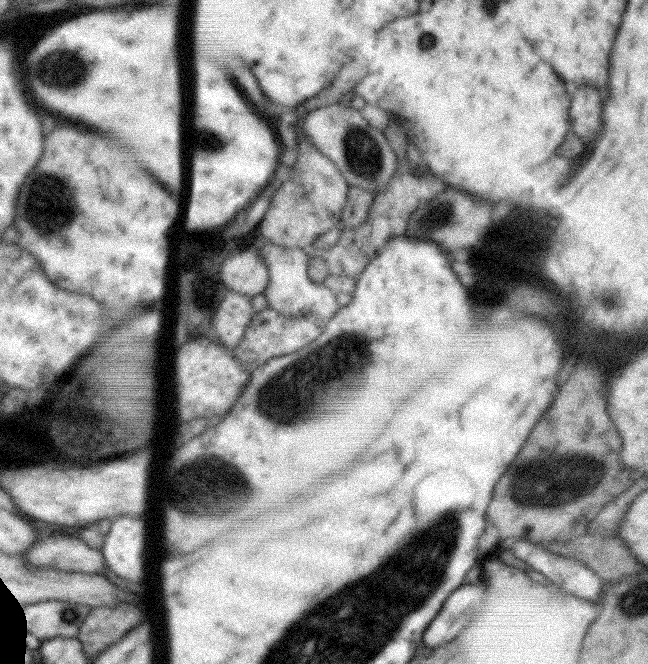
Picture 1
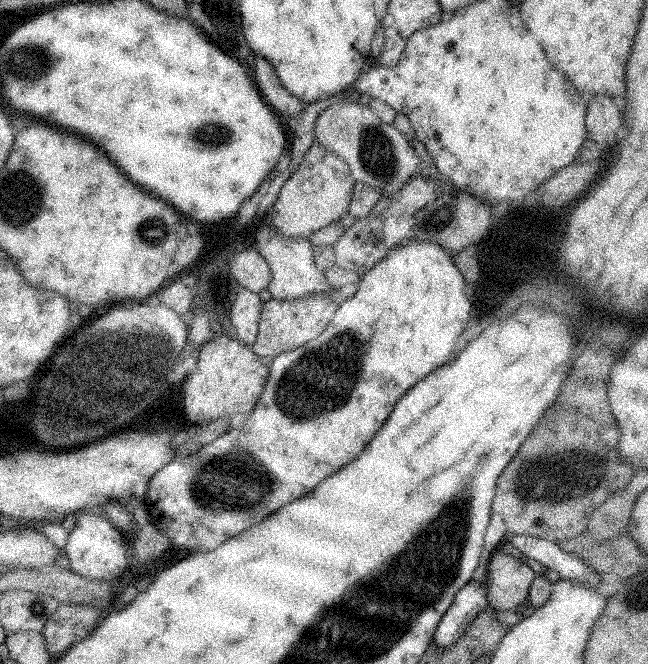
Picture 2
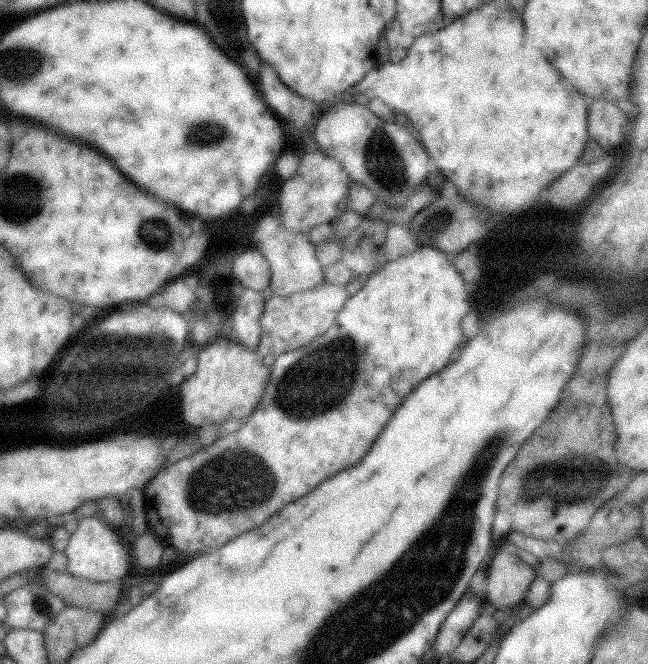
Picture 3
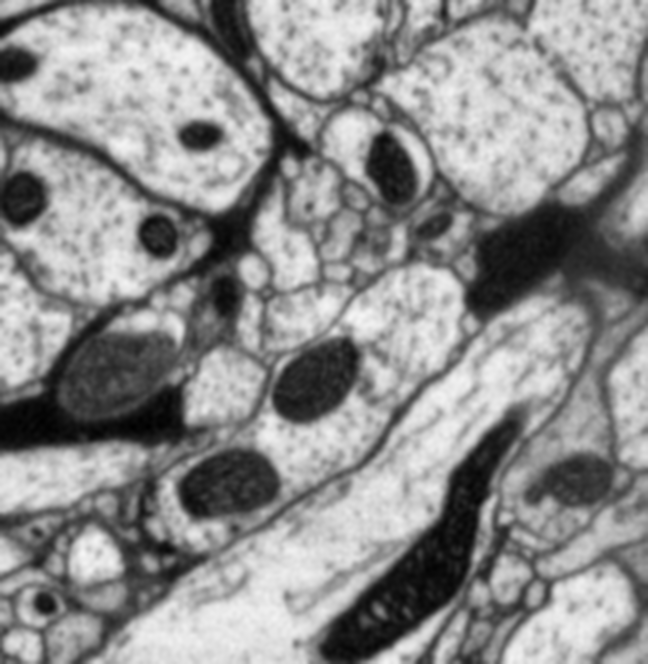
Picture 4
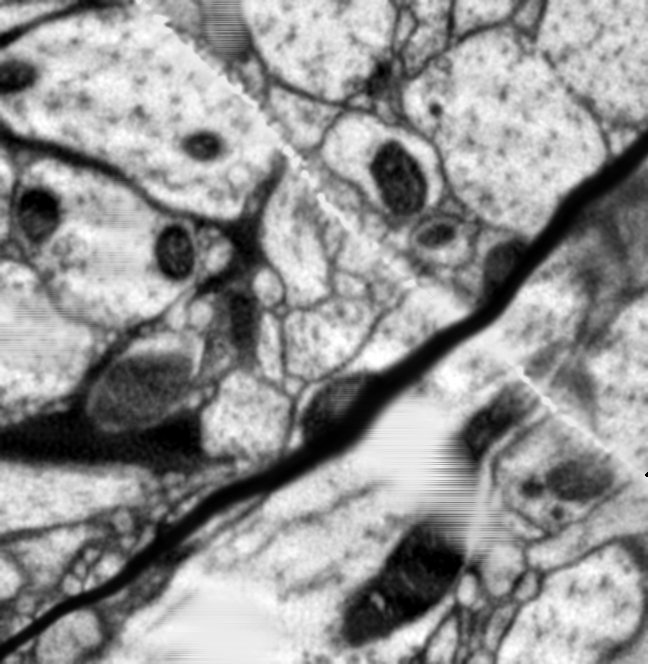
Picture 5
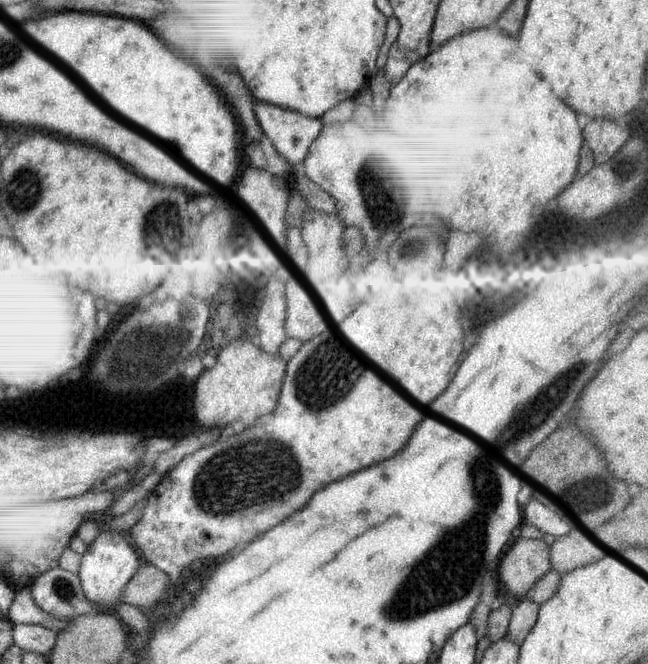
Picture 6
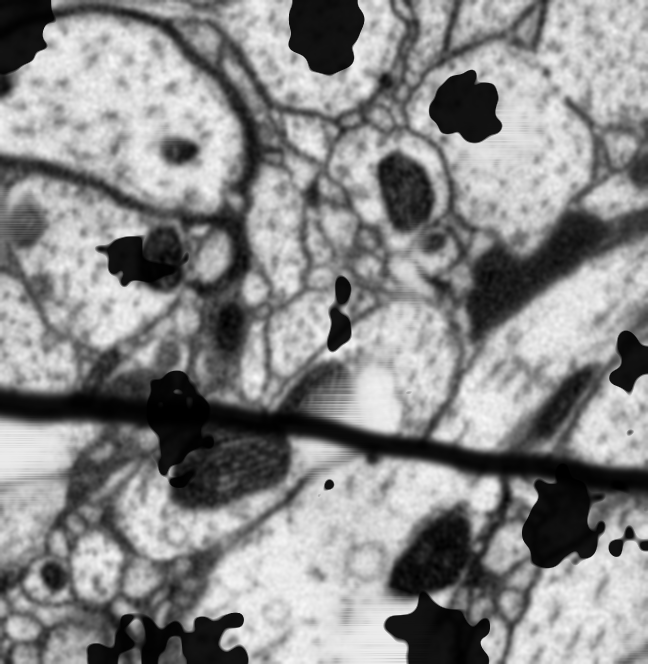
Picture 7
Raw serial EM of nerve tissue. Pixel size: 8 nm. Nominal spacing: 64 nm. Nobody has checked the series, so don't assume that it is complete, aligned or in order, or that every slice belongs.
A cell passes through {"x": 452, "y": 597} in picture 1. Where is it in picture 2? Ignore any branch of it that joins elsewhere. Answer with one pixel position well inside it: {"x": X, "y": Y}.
{"x": 471, "y": 600}

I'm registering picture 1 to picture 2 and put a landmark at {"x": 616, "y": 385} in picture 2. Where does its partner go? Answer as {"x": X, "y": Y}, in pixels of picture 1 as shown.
{"x": 615, "y": 391}

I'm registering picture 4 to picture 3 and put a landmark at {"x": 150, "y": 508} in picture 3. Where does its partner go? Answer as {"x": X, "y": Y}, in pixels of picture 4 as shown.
{"x": 150, "y": 508}

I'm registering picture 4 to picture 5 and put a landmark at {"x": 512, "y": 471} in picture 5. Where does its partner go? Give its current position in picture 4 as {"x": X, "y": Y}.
{"x": 519, "y": 481}

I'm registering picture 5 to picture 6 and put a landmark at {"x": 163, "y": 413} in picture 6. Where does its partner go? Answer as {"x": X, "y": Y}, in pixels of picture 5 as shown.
{"x": 165, "y": 447}

